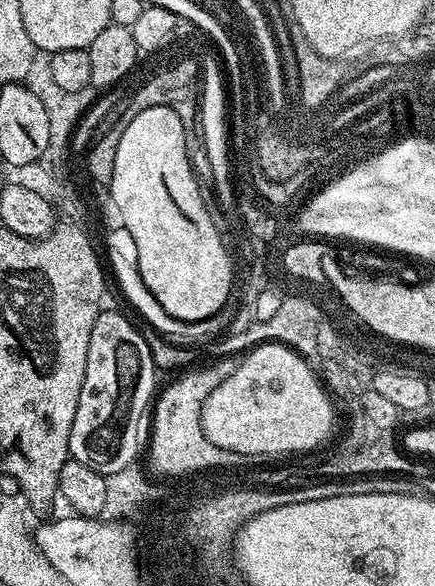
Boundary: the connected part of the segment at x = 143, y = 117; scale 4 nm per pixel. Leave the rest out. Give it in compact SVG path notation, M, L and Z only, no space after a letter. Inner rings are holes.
M153 105L137 114L121 135L116 149L112 180L108 185L114 208L122 219L121 227L136 240L139 254L139 273L156 301L172 318L184 321L204 320L217 314L231 296L232 261L222 236L212 224L209 211L201 198L197 178L188 162L184 126L180 126L183 113L166 105Z

